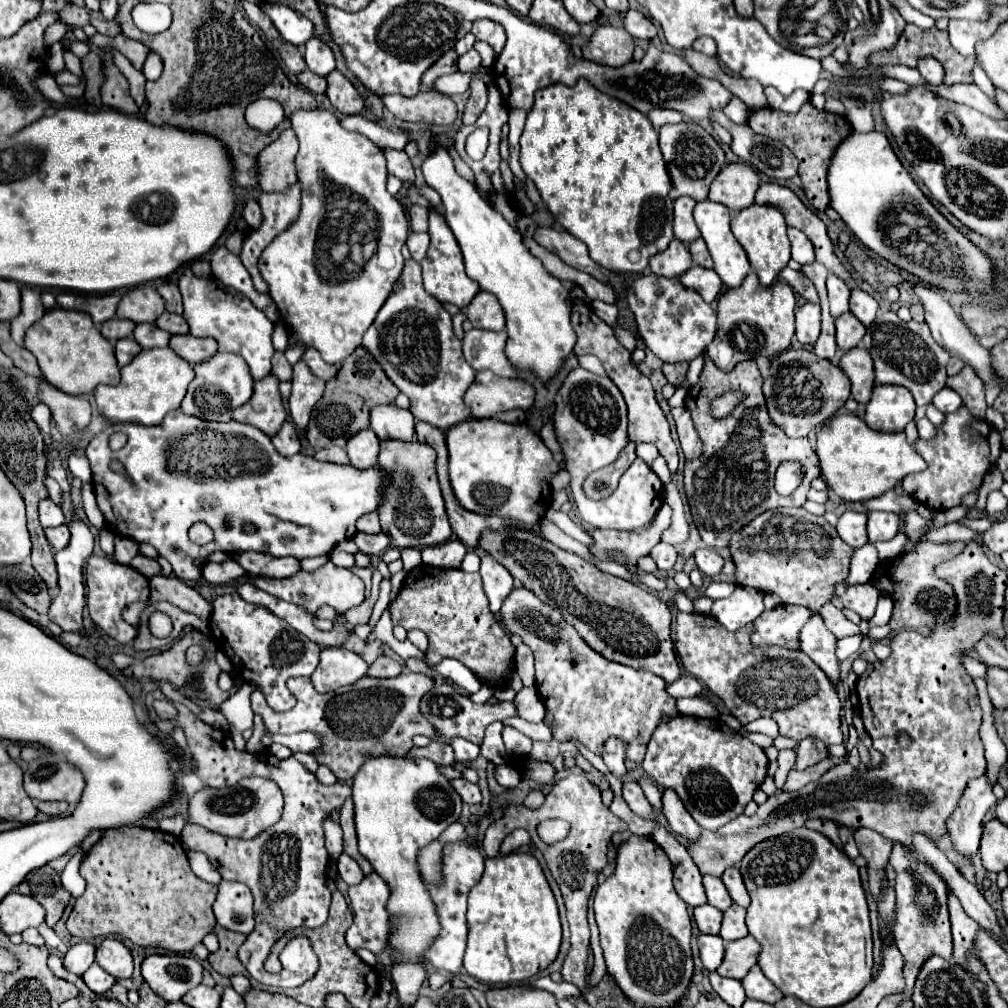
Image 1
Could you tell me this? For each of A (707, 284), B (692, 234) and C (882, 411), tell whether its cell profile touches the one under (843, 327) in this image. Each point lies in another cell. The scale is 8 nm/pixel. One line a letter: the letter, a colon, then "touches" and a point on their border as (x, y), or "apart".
A: apart
B: apart
C: apart

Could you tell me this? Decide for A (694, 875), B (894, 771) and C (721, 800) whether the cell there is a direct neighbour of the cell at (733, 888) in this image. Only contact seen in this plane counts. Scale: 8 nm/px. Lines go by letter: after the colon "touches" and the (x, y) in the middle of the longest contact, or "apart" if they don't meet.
A: apart
B: touches (728, 868)
C: apart

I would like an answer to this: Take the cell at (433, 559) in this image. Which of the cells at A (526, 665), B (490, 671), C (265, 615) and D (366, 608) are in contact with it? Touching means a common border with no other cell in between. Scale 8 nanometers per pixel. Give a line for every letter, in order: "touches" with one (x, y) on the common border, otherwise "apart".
A: apart
B: touches (439, 567)
C: apart
D: apart

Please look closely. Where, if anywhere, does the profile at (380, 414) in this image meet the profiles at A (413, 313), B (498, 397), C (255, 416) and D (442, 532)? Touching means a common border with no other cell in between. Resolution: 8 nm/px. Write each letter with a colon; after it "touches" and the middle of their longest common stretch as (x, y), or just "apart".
A: touches (412, 414)
B: apart
C: apart
D: touches (398, 440)

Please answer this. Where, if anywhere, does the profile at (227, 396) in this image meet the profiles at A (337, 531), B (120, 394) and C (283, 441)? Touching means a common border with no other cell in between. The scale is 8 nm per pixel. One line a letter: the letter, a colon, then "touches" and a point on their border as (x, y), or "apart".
A: touches (203, 418)
B: touches (188, 386)
C: apart

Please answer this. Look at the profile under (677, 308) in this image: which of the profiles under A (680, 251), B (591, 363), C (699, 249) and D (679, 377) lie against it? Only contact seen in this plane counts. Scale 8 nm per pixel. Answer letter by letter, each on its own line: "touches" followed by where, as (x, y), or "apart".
A: touches (661, 275)
B: apart
C: apart
D: touches (676, 362)

